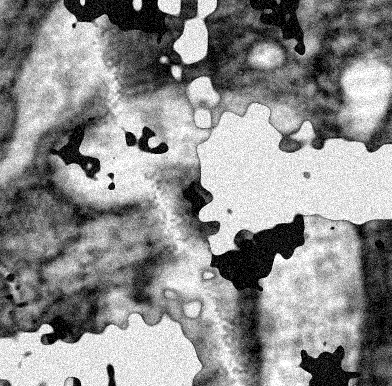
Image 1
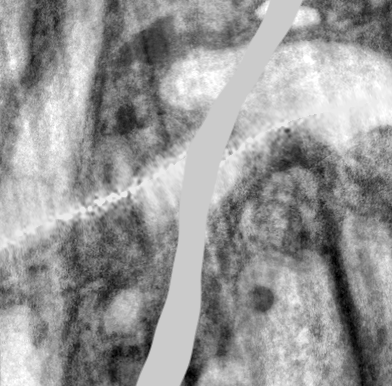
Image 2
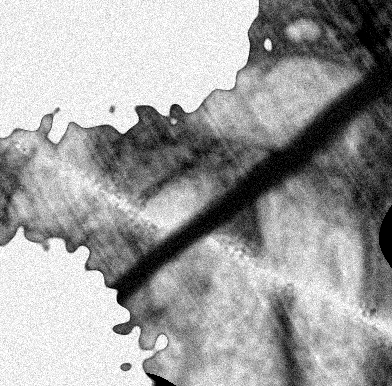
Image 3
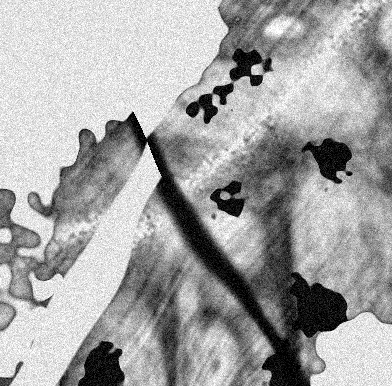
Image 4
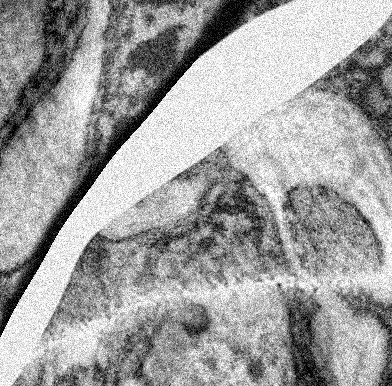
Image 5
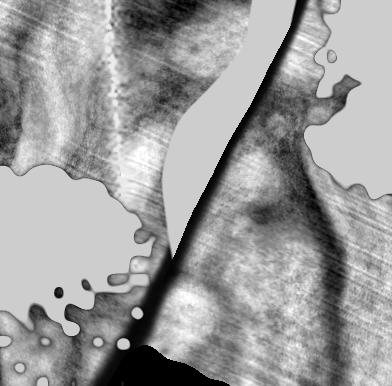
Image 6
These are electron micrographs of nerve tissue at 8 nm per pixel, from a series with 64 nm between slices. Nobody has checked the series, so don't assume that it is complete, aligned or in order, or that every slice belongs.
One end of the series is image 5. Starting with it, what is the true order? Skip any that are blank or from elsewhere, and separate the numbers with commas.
5, 2, 3, 6, 4, 1

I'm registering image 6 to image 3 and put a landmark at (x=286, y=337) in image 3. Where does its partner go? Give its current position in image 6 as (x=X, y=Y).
(x=339, y=301)

